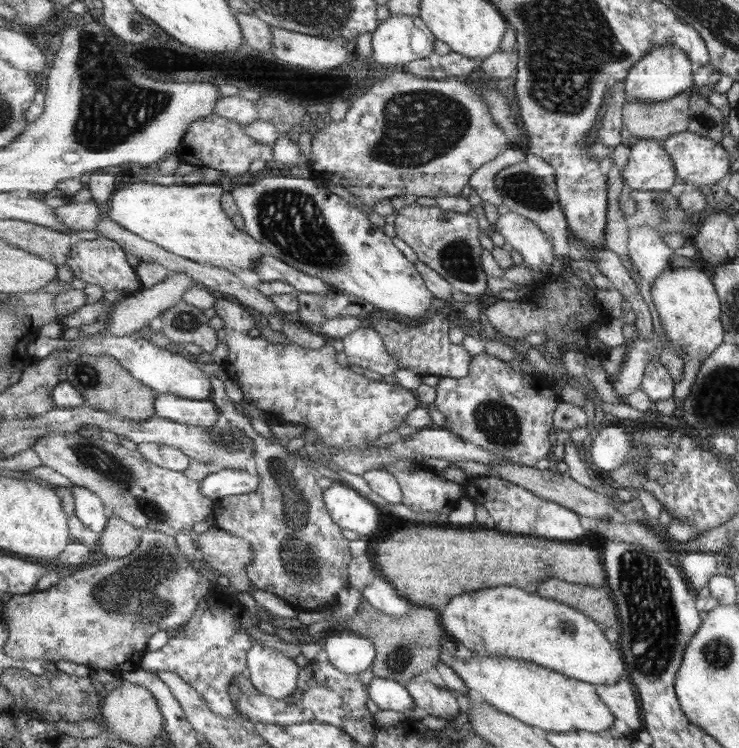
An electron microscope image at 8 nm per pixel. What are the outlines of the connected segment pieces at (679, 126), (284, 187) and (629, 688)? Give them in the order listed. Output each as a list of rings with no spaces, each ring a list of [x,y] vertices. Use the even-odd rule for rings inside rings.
[[[681,93],[678,97],[661,102],[636,102],[628,100],[624,105],[625,128],[631,136],[641,139],[665,141],[675,134],[690,130],[690,93]]]
[[[275,172],[253,184],[240,184],[231,192],[244,220],[245,230],[265,245],[265,254],[275,255],[305,274],[321,278],[337,291],[348,292],[375,305],[377,310],[393,312],[404,320],[419,323],[427,318],[433,308],[433,296],[426,280],[418,272],[415,263],[393,244],[393,240],[374,225],[366,213],[333,194],[328,186],[322,186],[311,176],[295,178],[285,172]]]
[[[629,678],[613,685],[597,686],[599,696],[610,706],[617,719],[624,720],[634,732],[644,729],[642,705],[639,703],[638,690]]]

